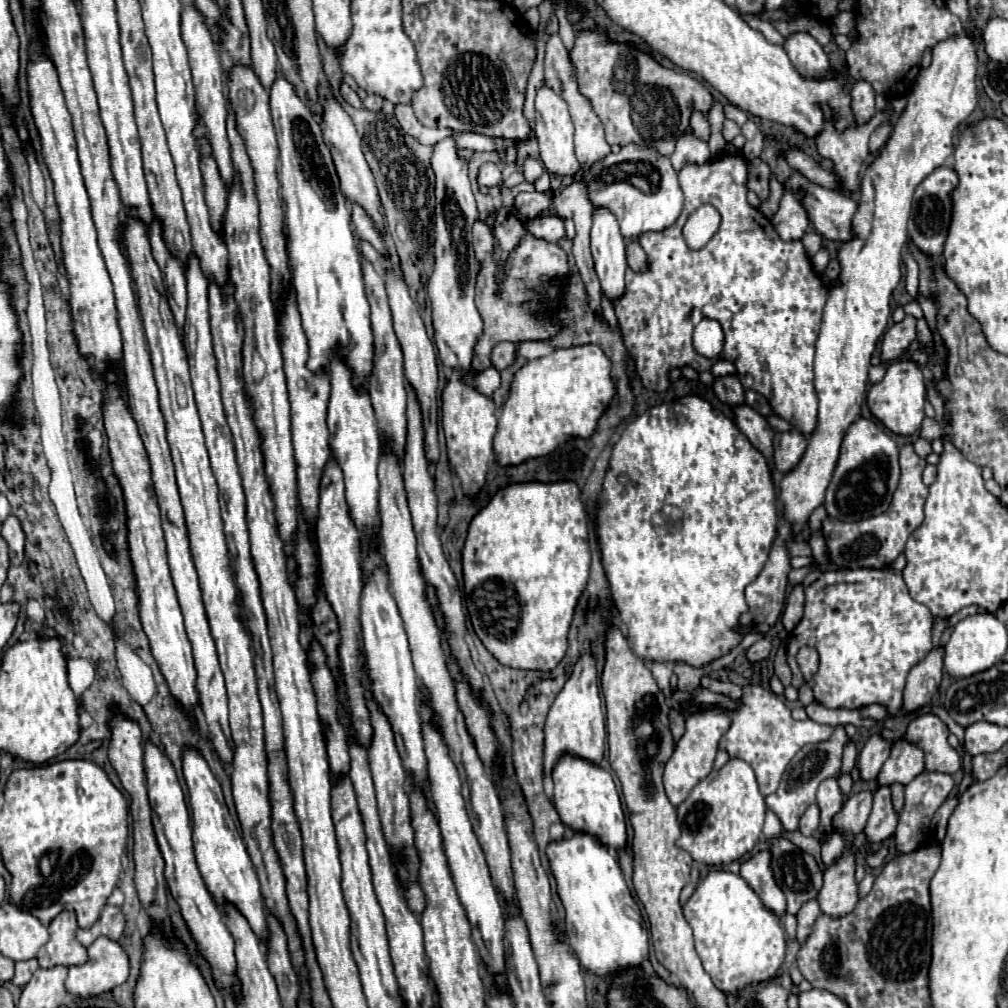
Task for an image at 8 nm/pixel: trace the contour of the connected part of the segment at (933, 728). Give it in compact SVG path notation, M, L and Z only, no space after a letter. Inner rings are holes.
M932 713L920 715L908 725L906 739L914 741L924 751L926 771L952 775L960 769L960 753L948 745L948 733L946 723Z

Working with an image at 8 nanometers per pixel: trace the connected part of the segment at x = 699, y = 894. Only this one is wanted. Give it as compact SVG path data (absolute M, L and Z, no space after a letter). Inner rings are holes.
M710 871L684 905L684 917L694 931L696 953L712 983L724 993L736 993L750 983L768 981L778 973L786 955L780 917L764 907L754 889L736 873Z

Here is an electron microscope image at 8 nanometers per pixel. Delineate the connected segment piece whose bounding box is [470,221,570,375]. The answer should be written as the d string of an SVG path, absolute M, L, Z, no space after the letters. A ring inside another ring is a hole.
M476 221L472 233L476 261L480 263L480 273L476 277L476 303L484 321L484 333L474 347L474 359L470 367L470 373L476 375L492 365L490 351L494 345L502 341L510 341L514 345L524 341L548 341L560 333L562 325L558 323L554 309L558 309L564 301L570 265L568 255L560 245L526 233L504 263L504 281L496 283L500 269L500 261L496 259L496 253L500 251L498 239L484 221Z

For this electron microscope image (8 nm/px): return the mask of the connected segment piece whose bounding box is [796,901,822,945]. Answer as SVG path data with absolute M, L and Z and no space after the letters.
M808 901L798 911L796 919L798 919L798 943L800 945L808 939L808 935L810 935L810 931L812 931L812 927L814 927L814 923L816 923L816 919L818 919L820 913L822 911L818 907L818 901Z

